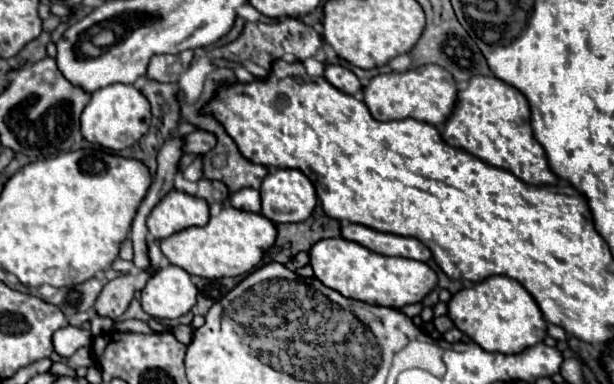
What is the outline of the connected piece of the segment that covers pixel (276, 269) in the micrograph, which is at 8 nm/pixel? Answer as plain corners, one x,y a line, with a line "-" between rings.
272,262
272,264
266,264
264,268
260,268
260,270
258,270
256,274
252,274
250,278
256,278
256,280
260,280
260,282
278,280
278,278
282,278
282,280
296,280
296,278
298,278
296,274
296,272
288,270
286,266
282,266
282,264
278,264
278,262

